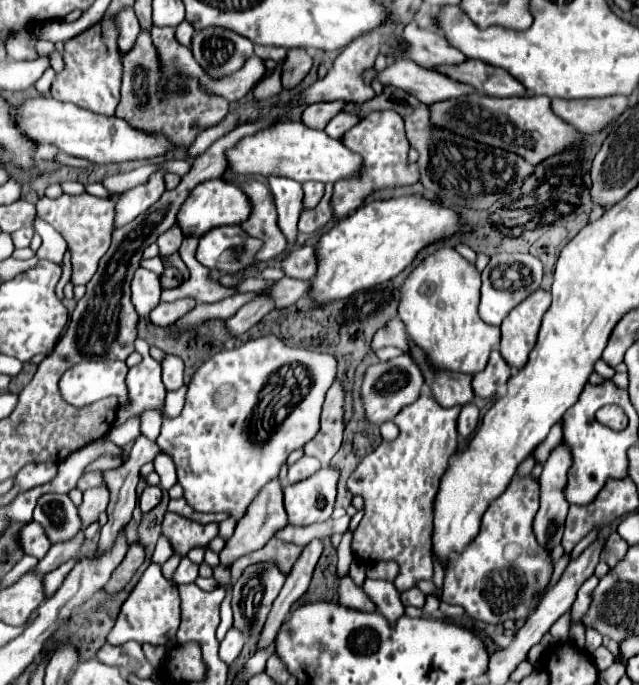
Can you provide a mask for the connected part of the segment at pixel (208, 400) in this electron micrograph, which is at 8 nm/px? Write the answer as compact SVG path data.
M264 335L264 337L258 337L258 339L252 339L248 341L246 345L242 347L236 347L236 349L230 349L230 351L220 351L216 353L212 359L208 359L192 377L192 381L188 383L188 395L186 395L186 405L182 409L182 413L178 417L168 417L164 413L164 401L166 401L166 387L162 383L162 377L160 377L160 363L152 359L150 355L150 345L144 341L144 339L136 339L136 351L144 357L140 365L132 367L128 371L128 377L126 377L126 387L128 387L128 399L126 403L120 407L117 411L117 417L114 426L123 424L126 420L134 417L137 414L141 414L147 410L156 409L162 413L162 431L156 439L158 447L162 453L170 455L174 465L176 465L176 473L178 473L178 483L182 485L184 489L184 499L186 503L194 509L194 511L200 511L200 513L228 513L230 517L234 519L240 519L244 517L246 509L250 507L250 503L256 499L256 495L260 493L260 489L270 483L272 479L278 477L280 473L280 467L284 465L284 461L288 459L288 455L296 449L300 449L306 441L310 441L318 429L320 429L320 411L322 411L322 403L324 403L324 397L326 397L326 391L328 387L334 383L334 375L336 375L336 359L332 355L326 355L326 353L316 353L316 351L310 351L310 349L296 349L296 347L288 347L284 345L278 337L274 335Z

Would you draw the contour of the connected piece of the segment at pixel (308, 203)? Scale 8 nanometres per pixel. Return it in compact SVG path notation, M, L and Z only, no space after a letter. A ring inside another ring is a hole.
M308 181L302 187L304 187L304 207L316 207L324 195L324 183Z

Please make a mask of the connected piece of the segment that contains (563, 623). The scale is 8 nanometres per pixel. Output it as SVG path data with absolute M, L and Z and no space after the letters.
M570 611L564 613L564 615L552 625L550 633L552 633L552 637L554 637L556 641L568 641L568 639L570 639L570 637L568 637L568 631L570 631Z

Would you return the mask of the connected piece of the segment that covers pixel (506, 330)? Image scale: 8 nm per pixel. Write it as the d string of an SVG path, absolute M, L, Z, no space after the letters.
M536 289L528 295L508 317L502 321L502 343L500 353L510 367L524 367L530 351L538 341L538 331L542 315L552 303L552 293L546 289Z

